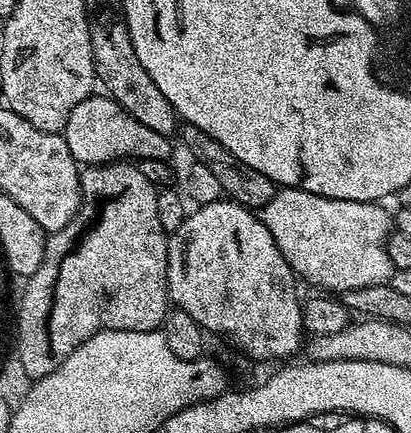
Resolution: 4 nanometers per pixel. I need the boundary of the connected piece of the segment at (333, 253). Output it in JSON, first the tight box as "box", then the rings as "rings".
{"box":[260,188,395,292],"rings":[[[282,188],[274,193],[268,204],[262,206],[260,217],[264,228],[272,232],[276,248],[280,248],[284,260],[288,260],[291,270],[303,283],[311,282],[312,285],[319,286],[322,289],[319,291],[322,292],[345,292],[368,288],[372,284],[387,284],[395,271],[386,251],[386,240],[392,233],[392,218],[388,210],[386,214],[384,207],[385,205],[377,202],[340,200],[307,190]]]}

